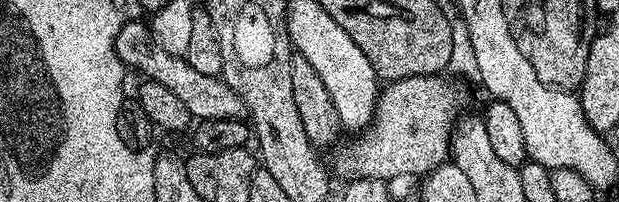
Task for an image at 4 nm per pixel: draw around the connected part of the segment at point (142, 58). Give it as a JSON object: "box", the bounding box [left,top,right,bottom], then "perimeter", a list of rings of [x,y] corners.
{"box":[114,24,246,121],"perimeter":[[[123,24],[122,29],[116,35],[114,49],[118,52],[118,58],[122,60],[123,66],[130,67],[134,64],[143,74],[143,78],[160,83],[168,87],[174,95],[183,100],[184,105],[188,107],[191,118],[198,121],[207,121],[208,119],[239,119],[246,113],[246,105],[242,101],[239,93],[234,91],[221,76],[203,75],[201,71],[196,71],[192,63],[188,63],[185,57],[177,57],[164,47],[155,45],[149,36],[143,35],[134,41],[133,24]]]}

